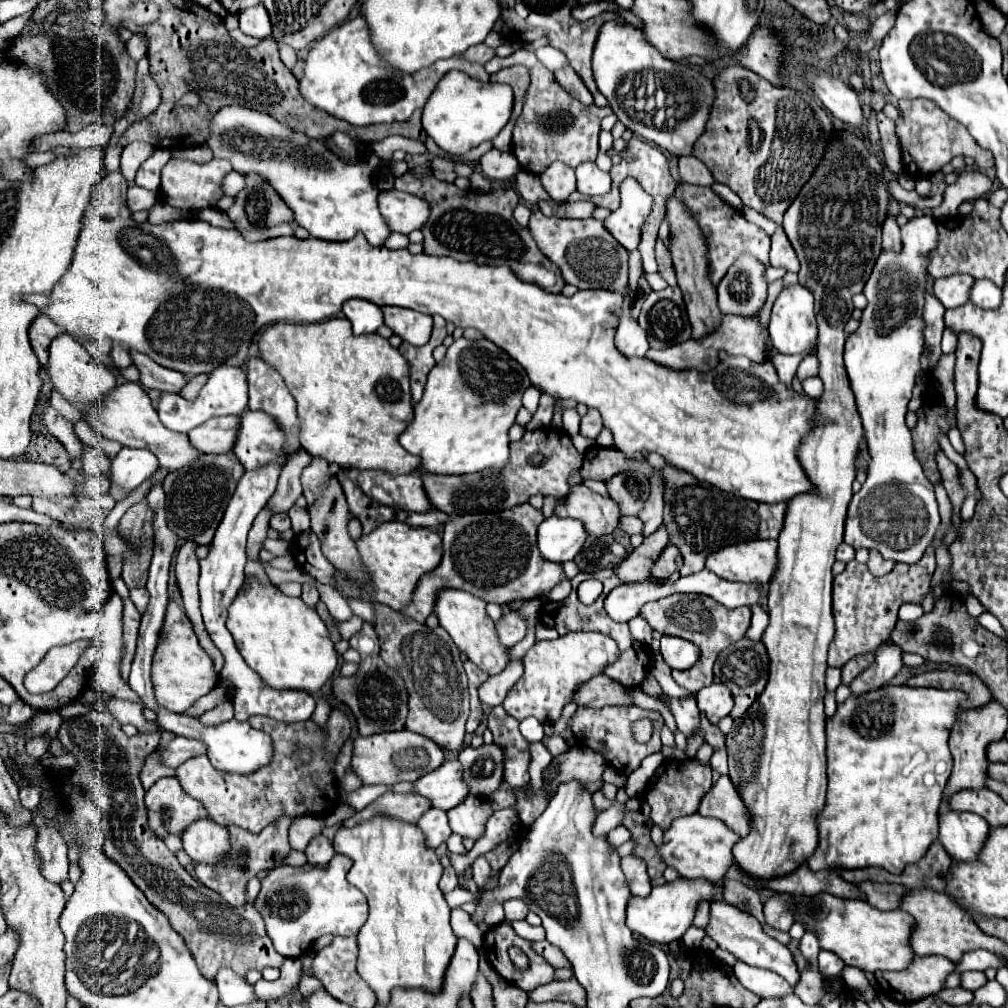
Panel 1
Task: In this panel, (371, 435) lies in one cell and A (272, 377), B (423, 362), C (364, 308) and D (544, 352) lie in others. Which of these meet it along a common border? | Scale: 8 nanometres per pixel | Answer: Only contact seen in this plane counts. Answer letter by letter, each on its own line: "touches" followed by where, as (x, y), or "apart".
A: touches (289, 392)
B: touches (409, 373)
C: touches (352, 328)
D: touches (302, 322)

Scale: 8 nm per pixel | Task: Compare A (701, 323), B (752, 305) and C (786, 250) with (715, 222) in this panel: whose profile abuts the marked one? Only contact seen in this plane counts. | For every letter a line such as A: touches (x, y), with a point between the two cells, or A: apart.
A: touches (700, 233)
B: touches (737, 259)
C: touches (769, 250)

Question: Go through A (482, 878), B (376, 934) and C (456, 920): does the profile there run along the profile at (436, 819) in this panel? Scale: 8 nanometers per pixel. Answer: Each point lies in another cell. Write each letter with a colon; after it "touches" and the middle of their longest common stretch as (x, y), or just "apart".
A: apart
B: touches (424, 836)
C: apart

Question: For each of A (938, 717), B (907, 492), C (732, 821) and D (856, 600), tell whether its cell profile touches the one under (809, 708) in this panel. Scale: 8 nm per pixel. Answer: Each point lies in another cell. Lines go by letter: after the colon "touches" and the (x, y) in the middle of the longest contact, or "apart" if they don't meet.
A: touches (825, 791)
B: touches (851, 389)
C: touches (743, 804)
D: touches (833, 621)

